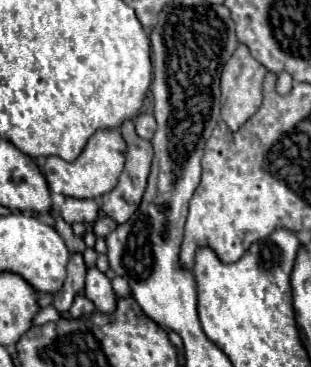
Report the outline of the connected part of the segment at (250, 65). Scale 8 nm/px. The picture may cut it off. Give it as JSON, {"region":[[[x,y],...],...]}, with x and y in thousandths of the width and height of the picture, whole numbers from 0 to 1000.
{"region":[[[765,120],[765,131],[746,147],[746,158],[727,169],[727,180],[714,191],[707,289],[714,289],[714,327],[733,338],[740,354],[765,354],[836,294],[849,207],[855,207],[855,185],[823,158],[810,158],[797,125]]]}

